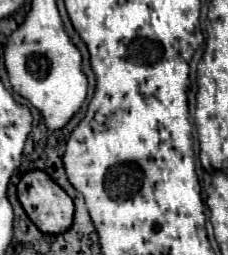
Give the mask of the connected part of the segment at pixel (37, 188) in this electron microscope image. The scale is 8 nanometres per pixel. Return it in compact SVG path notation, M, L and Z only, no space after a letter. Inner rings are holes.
M29 171L17 185L19 201L29 219L49 235L65 233L73 223L73 199L45 173Z

